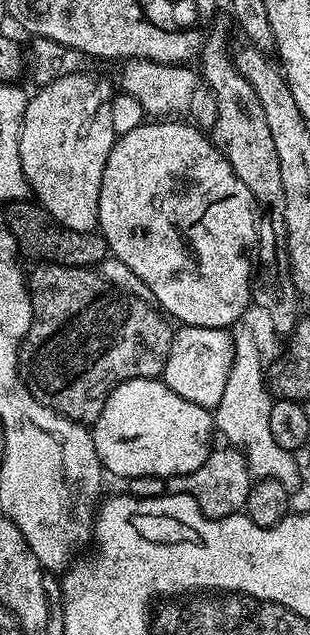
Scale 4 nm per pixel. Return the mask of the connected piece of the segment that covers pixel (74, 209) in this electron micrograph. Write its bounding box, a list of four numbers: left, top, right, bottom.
[19,71,118,233]

